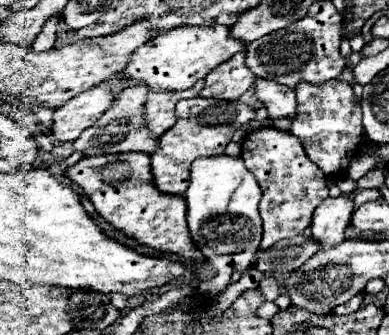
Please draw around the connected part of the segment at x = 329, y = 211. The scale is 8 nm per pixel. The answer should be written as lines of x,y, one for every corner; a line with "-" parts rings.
346,195
336,199
326,199
316,207
310,225
310,237
320,245
320,251
330,249
332,245
342,243
344,231
350,225
350,217
354,213
354,203

